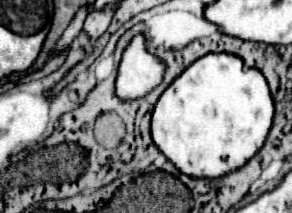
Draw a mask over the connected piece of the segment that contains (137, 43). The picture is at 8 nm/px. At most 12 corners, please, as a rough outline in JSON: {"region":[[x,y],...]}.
{"region":[[134,35],[122,53],[116,95],[140,99],[162,83],[166,65]]}

